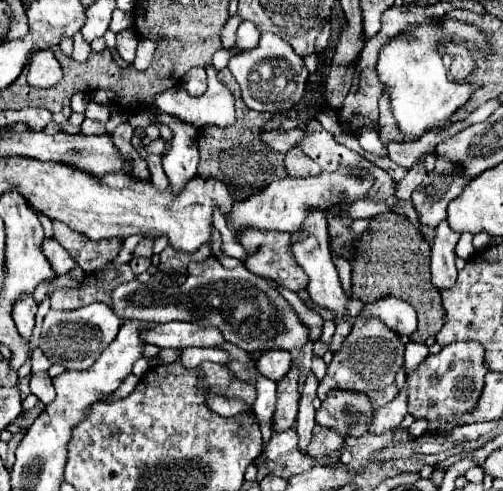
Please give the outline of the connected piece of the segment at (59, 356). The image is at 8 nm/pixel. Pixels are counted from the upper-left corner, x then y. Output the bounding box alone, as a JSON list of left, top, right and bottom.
[41,302,121,370]

